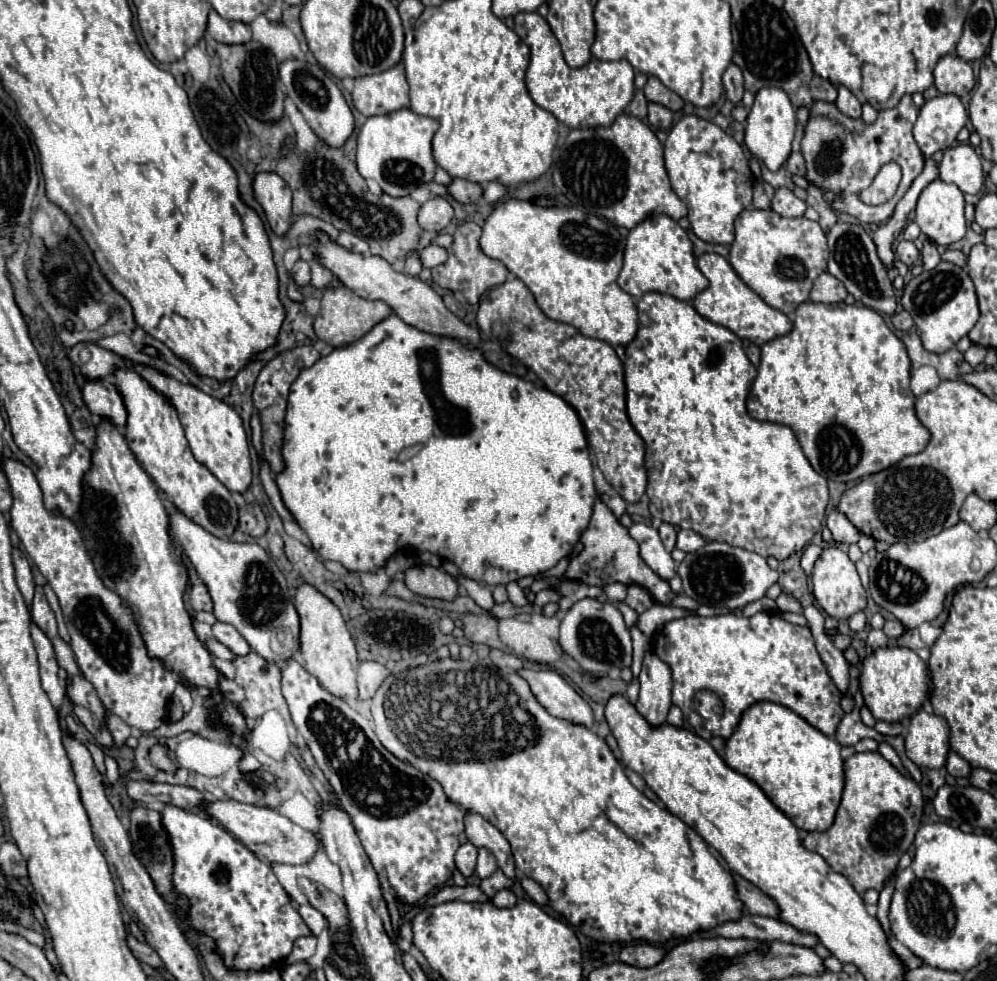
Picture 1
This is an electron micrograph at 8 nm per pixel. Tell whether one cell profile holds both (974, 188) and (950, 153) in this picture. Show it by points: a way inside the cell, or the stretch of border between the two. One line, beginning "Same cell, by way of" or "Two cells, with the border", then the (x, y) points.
Same cell, by way of (976, 178), (956, 154)

